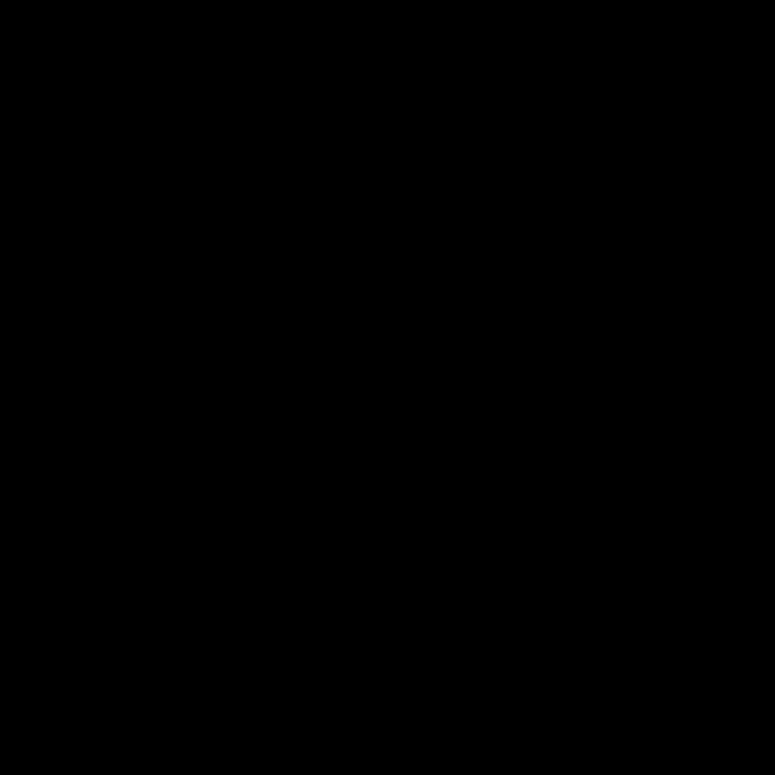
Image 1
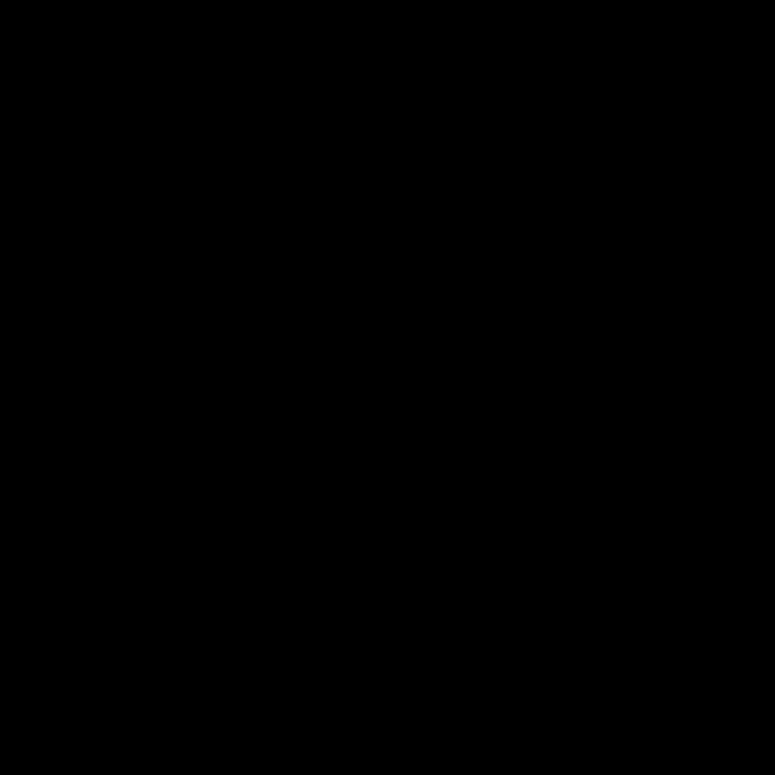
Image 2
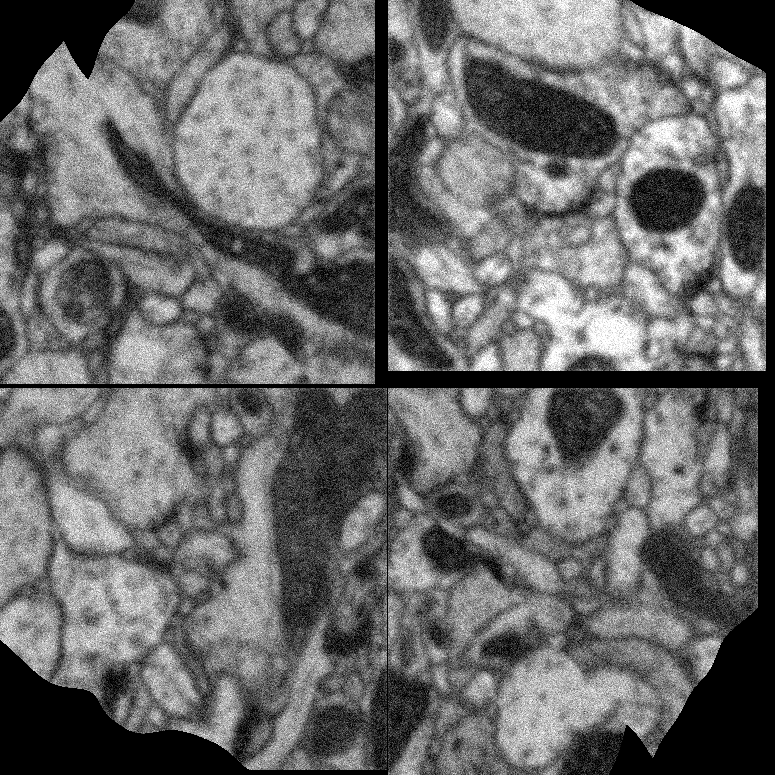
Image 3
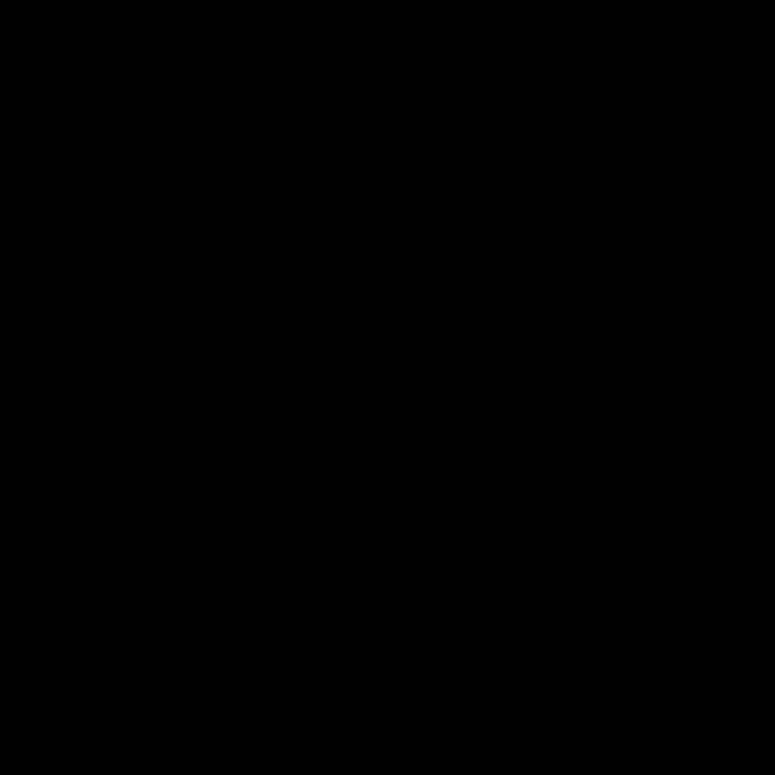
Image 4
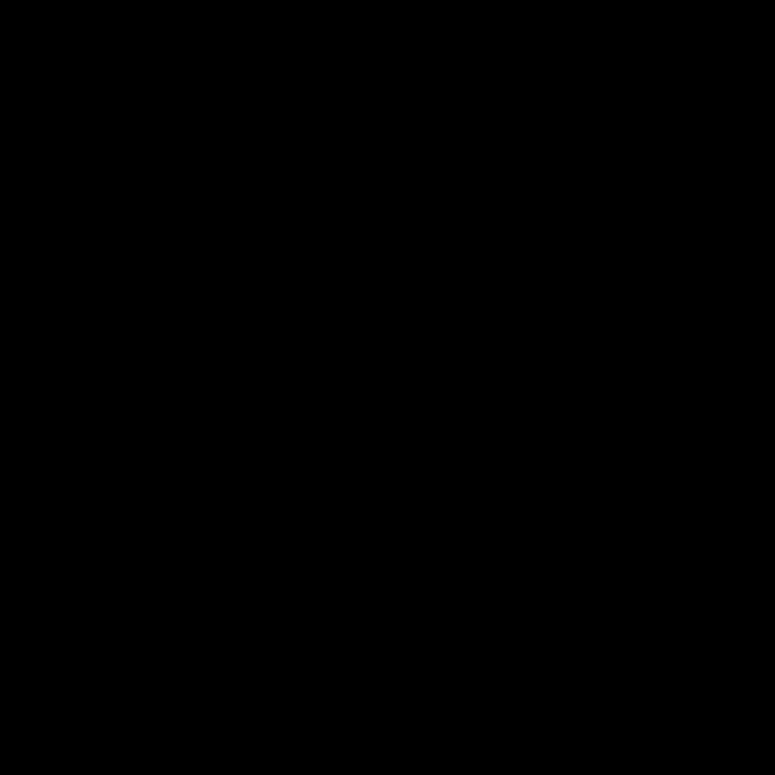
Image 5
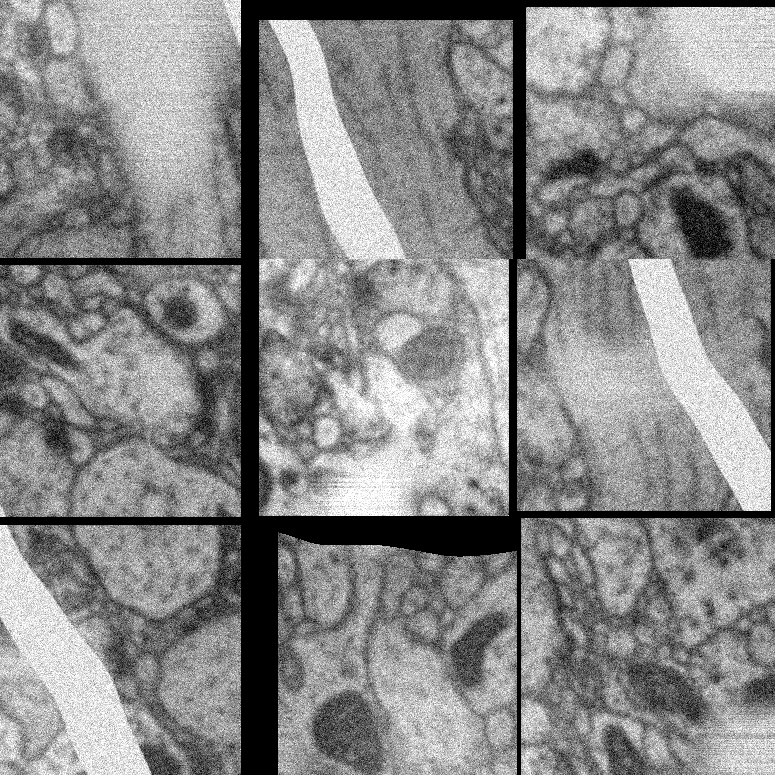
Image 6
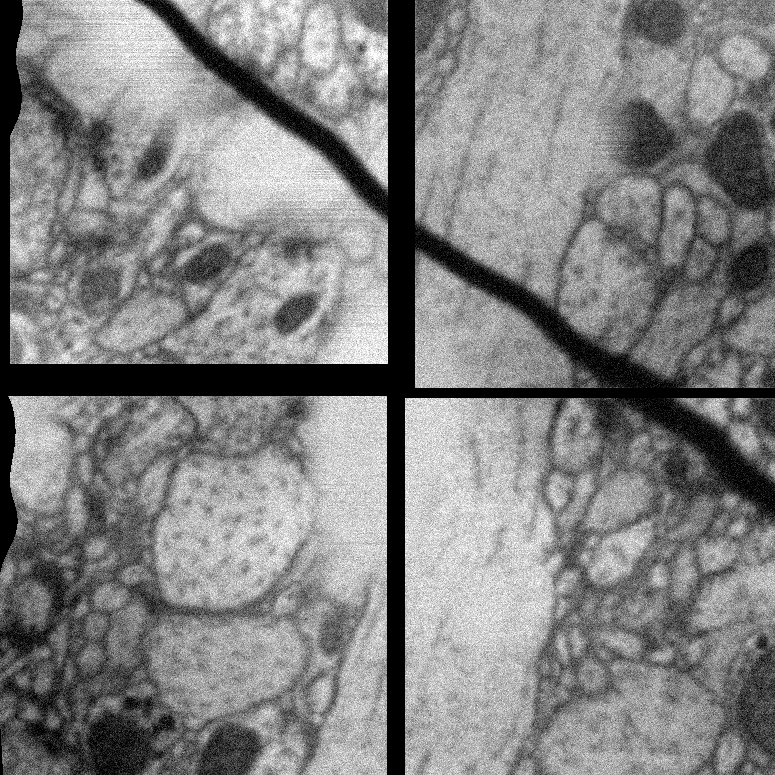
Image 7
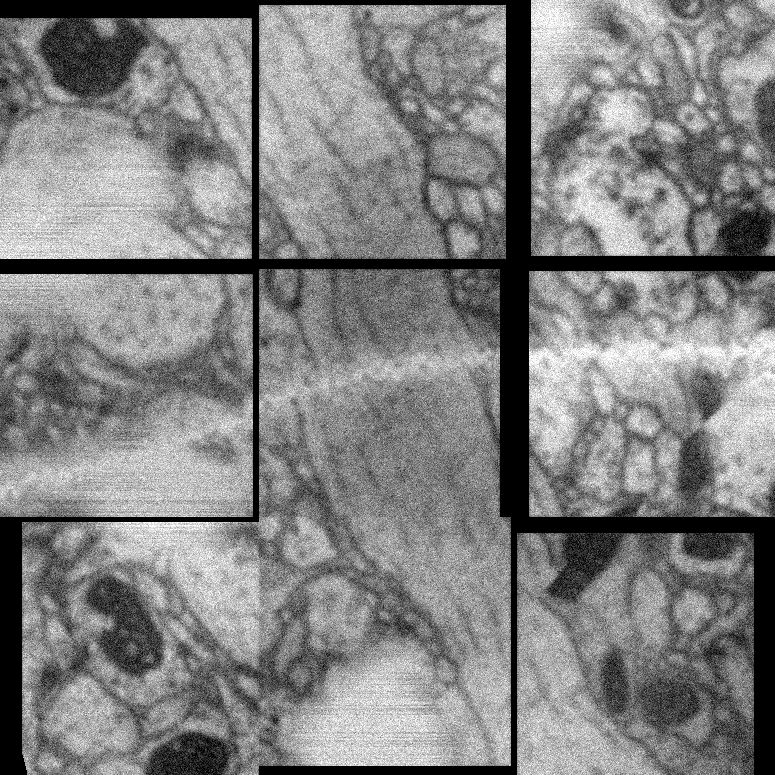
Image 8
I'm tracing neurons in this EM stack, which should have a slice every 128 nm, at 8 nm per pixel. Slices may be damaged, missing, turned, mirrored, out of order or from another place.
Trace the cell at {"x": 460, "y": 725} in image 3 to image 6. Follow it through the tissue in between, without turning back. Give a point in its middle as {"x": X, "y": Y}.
{"x": 286, "y": 384}

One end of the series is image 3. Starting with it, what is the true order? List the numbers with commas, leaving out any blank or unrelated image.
3, 6, 8, 7

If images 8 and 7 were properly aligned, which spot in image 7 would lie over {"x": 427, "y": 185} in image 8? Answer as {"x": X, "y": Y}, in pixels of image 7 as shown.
{"x": 549, "y": 493}

